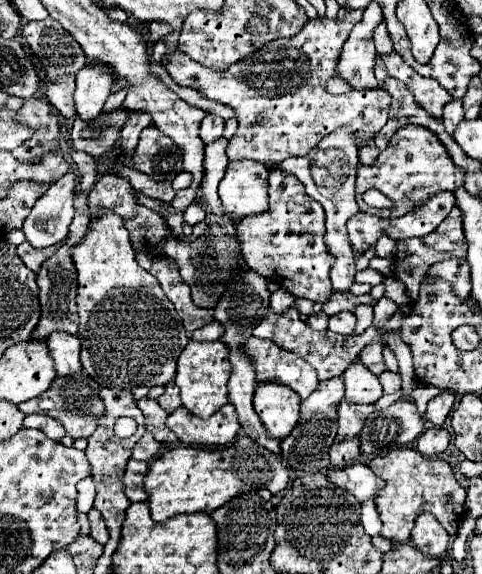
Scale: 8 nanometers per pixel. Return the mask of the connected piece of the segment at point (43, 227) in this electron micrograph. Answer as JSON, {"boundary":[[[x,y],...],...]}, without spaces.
{"boundary":[[[70,171],[36,201],[22,227],[26,233],[26,241],[32,247],[44,249],[66,239],[68,225],[74,215],[72,201],[76,185],[78,177]]]}

